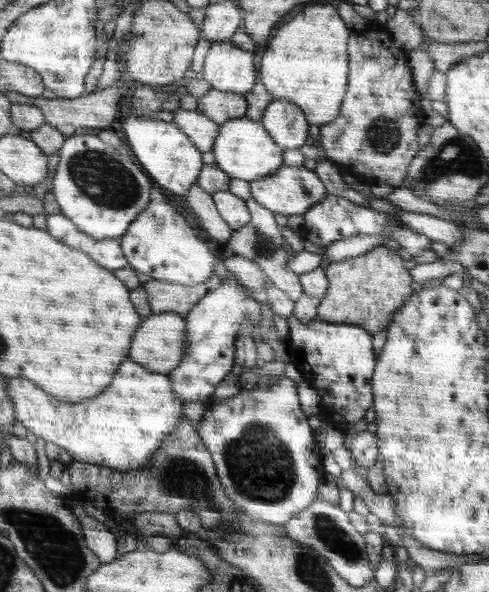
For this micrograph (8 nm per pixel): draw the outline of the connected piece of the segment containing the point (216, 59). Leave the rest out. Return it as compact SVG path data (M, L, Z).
M227 39L211 44L203 74L212 89L244 95L255 88L253 54L231 42Z

